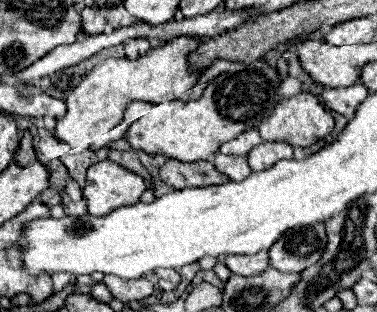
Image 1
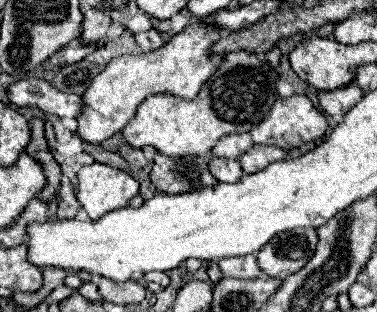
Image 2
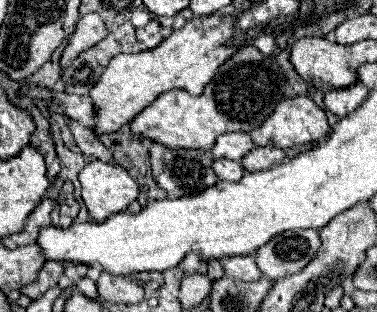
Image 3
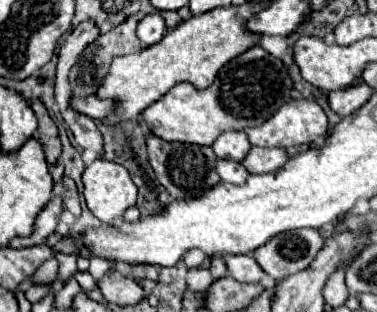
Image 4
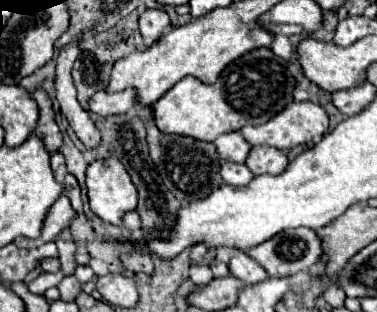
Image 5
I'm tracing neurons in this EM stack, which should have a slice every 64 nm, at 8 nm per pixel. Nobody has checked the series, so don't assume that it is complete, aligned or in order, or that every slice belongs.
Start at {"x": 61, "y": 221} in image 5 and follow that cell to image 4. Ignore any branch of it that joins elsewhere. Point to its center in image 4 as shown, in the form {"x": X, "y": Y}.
{"x": 48, "y": 221}

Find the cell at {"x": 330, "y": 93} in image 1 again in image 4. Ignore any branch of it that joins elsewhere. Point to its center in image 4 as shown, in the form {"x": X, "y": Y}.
{"x": 347, "y": 101}

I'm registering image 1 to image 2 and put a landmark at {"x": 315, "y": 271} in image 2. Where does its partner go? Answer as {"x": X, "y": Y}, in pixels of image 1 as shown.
{"x": 324, "y": 268}

